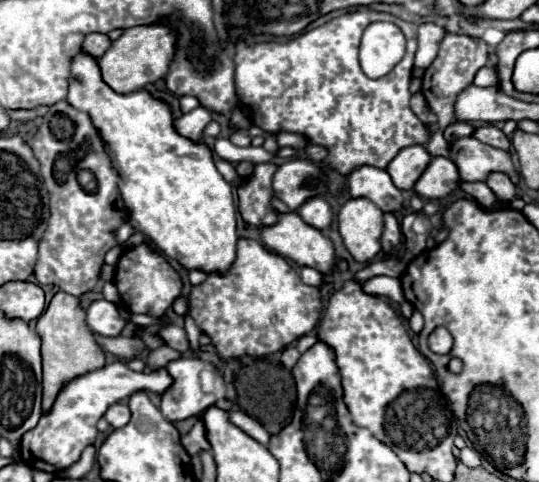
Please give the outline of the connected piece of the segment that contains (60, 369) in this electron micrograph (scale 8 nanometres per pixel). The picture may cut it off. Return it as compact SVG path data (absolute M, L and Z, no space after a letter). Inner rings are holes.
M57 292L47 304L41 318L37 318L37 334L41 336L41 358L43 358L43 410L47 412L57 398L59 390L79 374L87 374L105 366L105 356L93 338L85 322L85 310L77 296Z

